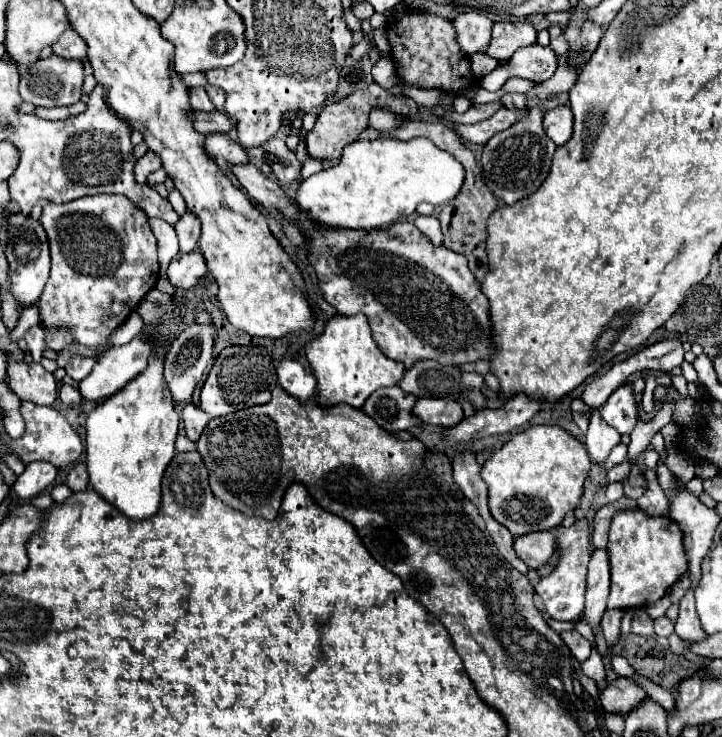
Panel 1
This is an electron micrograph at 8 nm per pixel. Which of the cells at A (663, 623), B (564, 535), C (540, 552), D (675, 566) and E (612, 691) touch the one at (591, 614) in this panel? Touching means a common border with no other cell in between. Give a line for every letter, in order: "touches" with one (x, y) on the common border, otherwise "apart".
A: apart
B: touches (585, 584)
C: apart
D: touches (609, 577)
E: apart

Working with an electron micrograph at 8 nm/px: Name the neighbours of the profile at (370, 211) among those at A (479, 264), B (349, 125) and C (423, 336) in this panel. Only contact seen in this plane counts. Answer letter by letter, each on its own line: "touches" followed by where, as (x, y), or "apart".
A: touches (440, 149)
B: touches (344, 148)
C: touches (344, 228)

